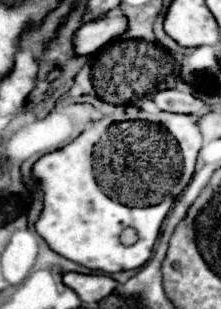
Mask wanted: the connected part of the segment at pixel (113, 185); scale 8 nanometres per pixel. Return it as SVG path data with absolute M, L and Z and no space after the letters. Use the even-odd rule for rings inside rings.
M134 106L120 110L120 114L124 114L124 118L140 120L116 122L118 114L104 116L100 124L82 132L74 142L42 156L34 164L34 176L40 180L44 192L44 210L36 222L38 234L54 252L62 254L64 258L106 274L134 270L148 262L164 216L192 178L202 144L202 134L188 114L146 112ZM128 226L138 232L138 242L134 246L120 244L120 232Z

